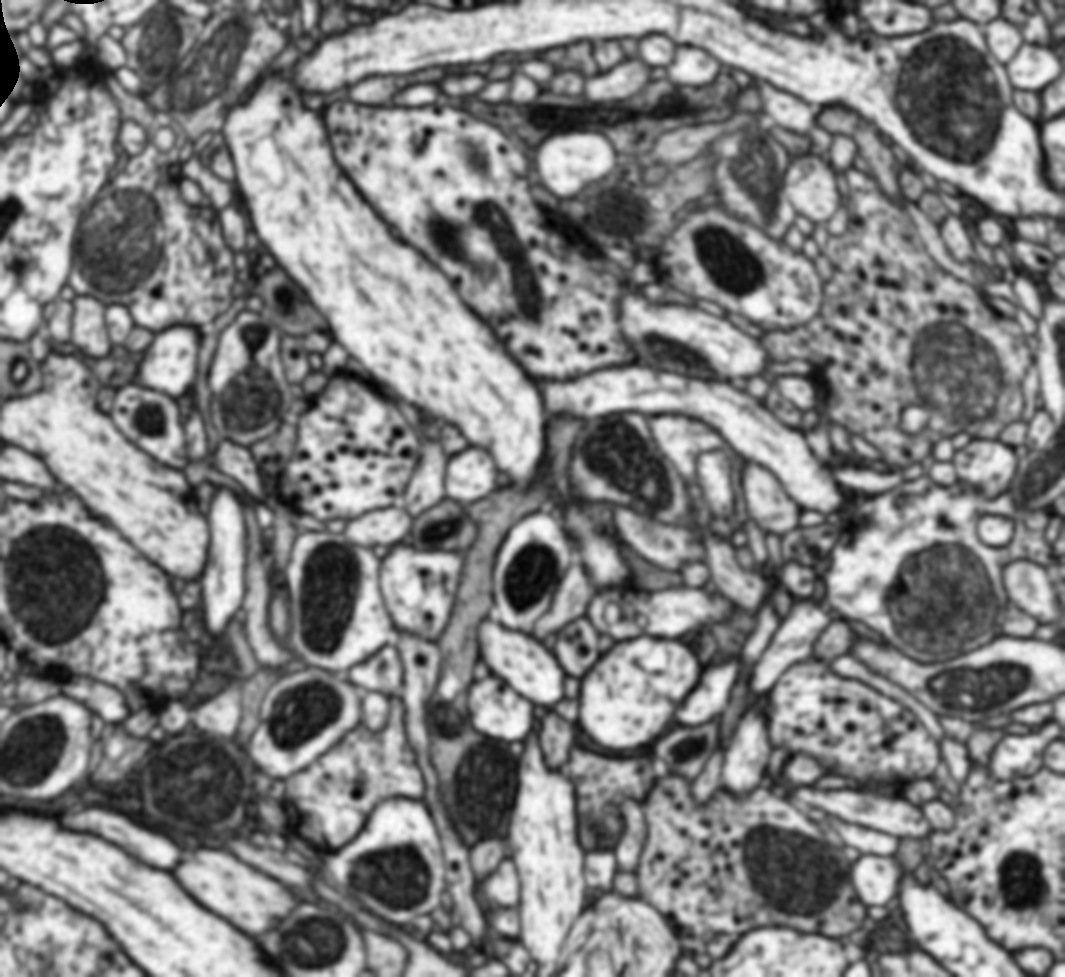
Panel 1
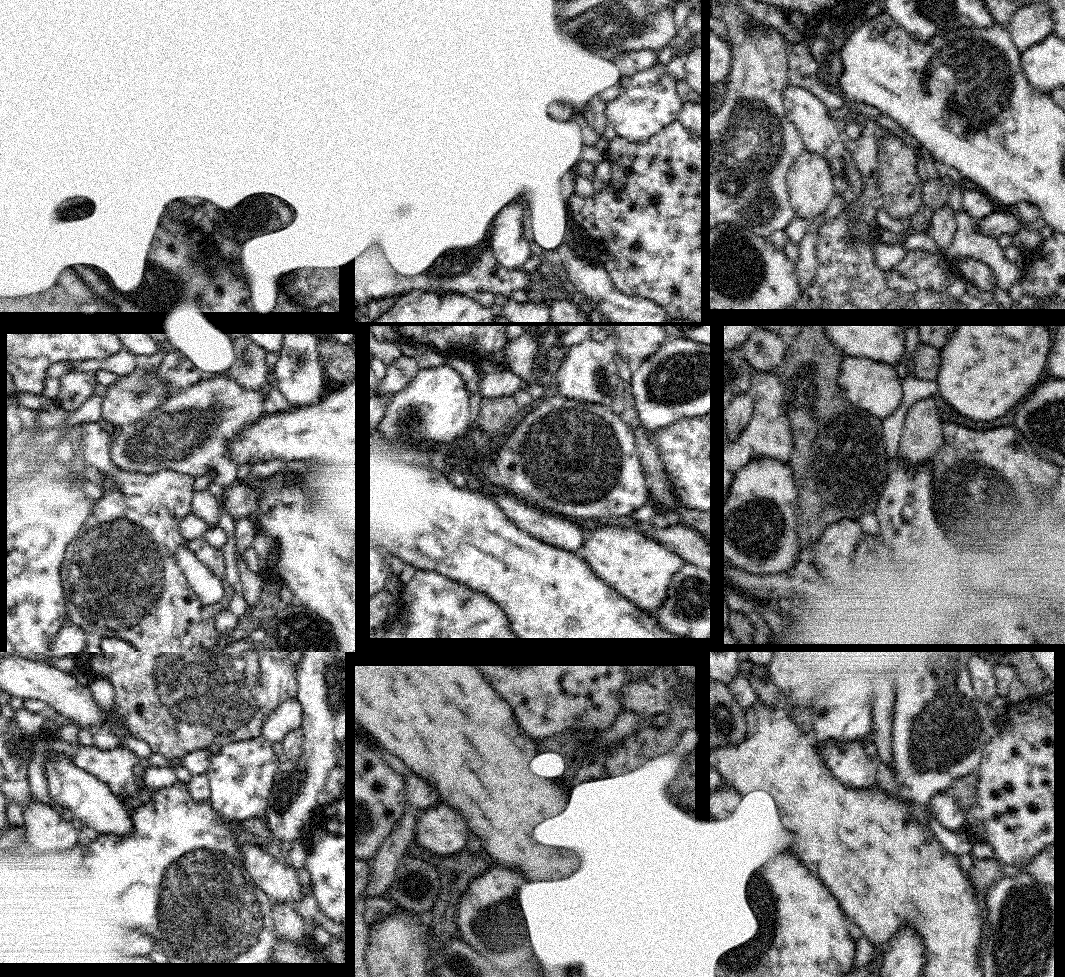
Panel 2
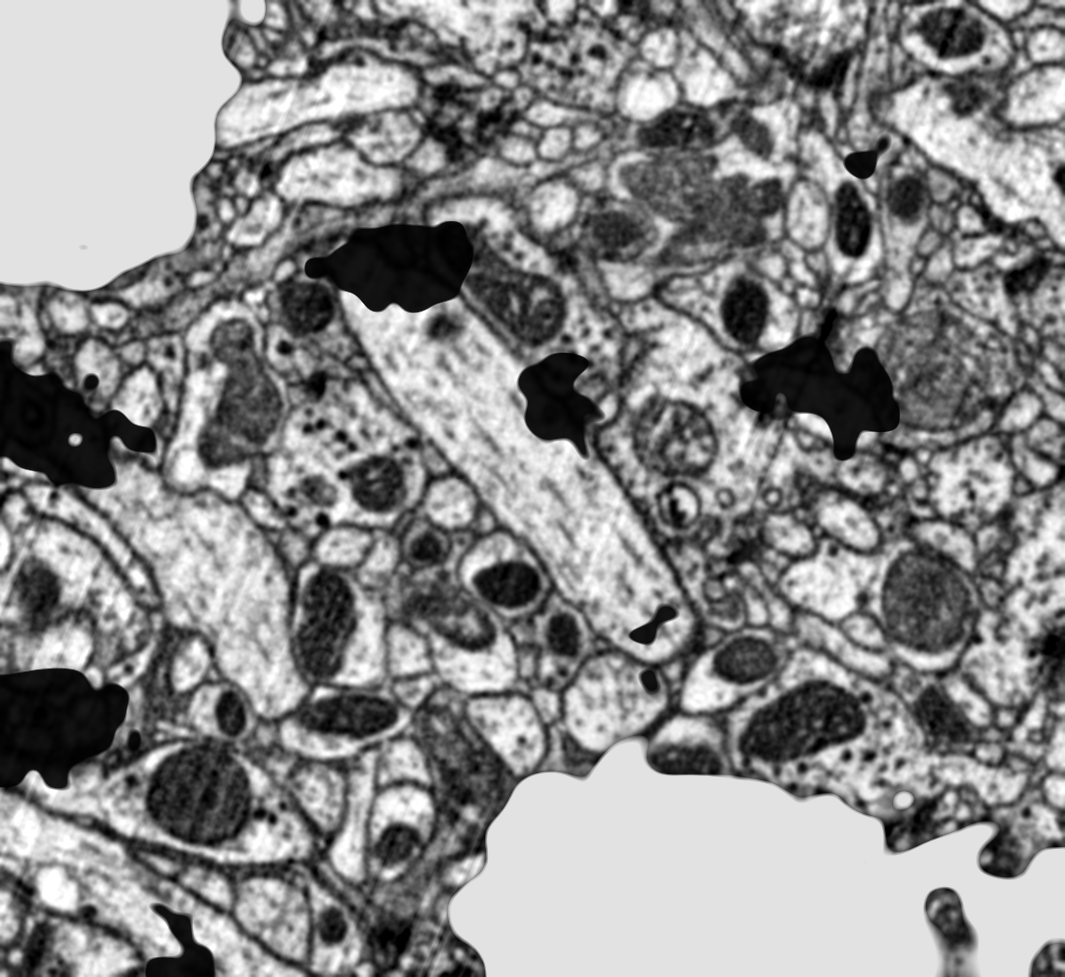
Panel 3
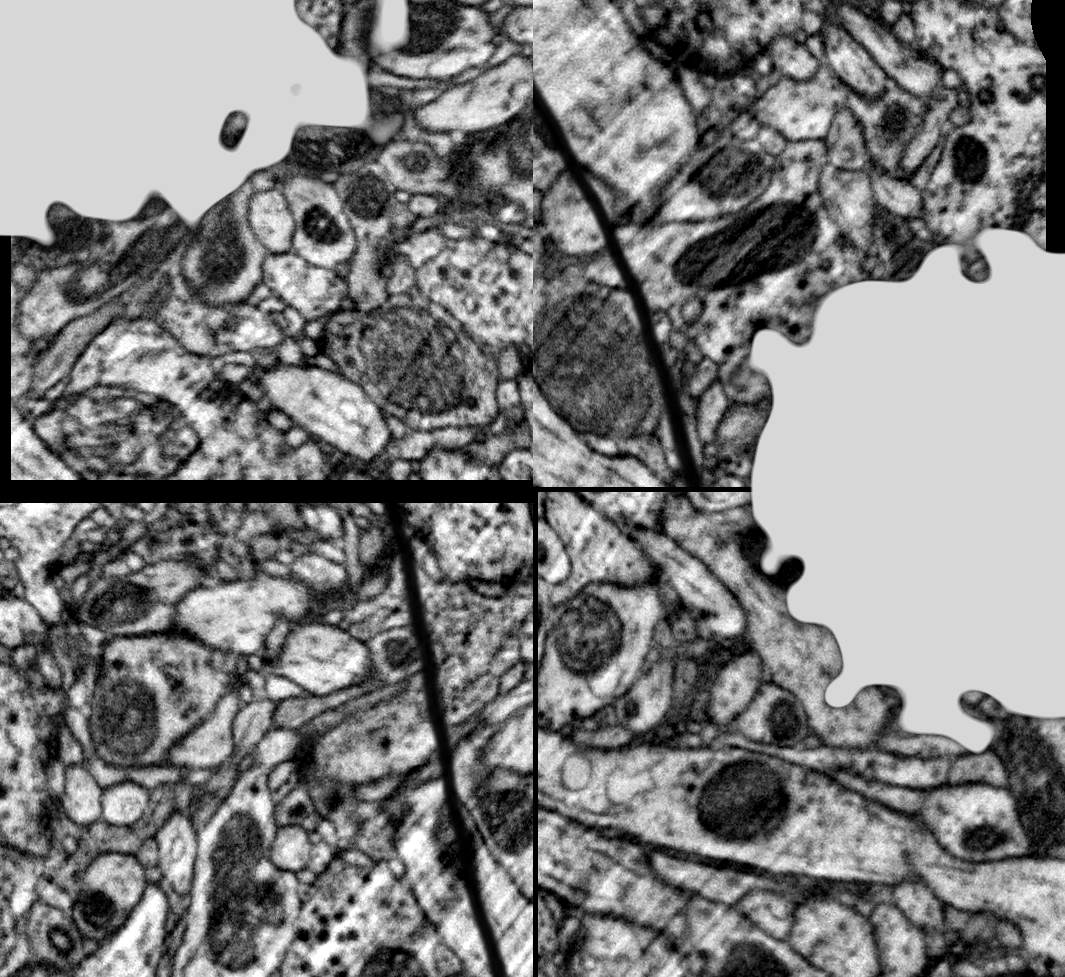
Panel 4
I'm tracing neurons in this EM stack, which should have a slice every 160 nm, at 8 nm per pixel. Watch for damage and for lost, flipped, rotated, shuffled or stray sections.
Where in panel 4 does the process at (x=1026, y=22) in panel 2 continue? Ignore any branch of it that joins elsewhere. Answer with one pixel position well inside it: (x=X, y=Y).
(x=530, y=25)

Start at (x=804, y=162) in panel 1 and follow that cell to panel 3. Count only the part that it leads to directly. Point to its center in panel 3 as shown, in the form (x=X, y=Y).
(x=808, y=215)

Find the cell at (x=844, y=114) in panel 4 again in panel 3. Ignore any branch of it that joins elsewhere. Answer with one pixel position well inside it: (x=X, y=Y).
(x=864, y=630)

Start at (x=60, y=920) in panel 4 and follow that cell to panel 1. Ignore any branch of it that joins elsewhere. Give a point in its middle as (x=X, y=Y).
(x=18, y=376)

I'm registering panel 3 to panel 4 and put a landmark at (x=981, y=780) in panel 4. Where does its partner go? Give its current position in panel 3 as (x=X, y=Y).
(x=413, y=773)

